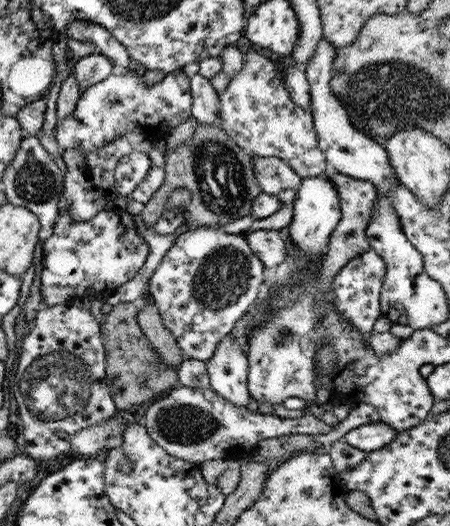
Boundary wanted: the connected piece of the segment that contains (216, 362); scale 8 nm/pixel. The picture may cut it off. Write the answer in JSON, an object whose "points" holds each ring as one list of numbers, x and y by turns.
{"points":[[225,335,205,361,207,367,207,386,212,392,238,408,246,408,250,395,246,387,246,351,239,347,233,335]]}

